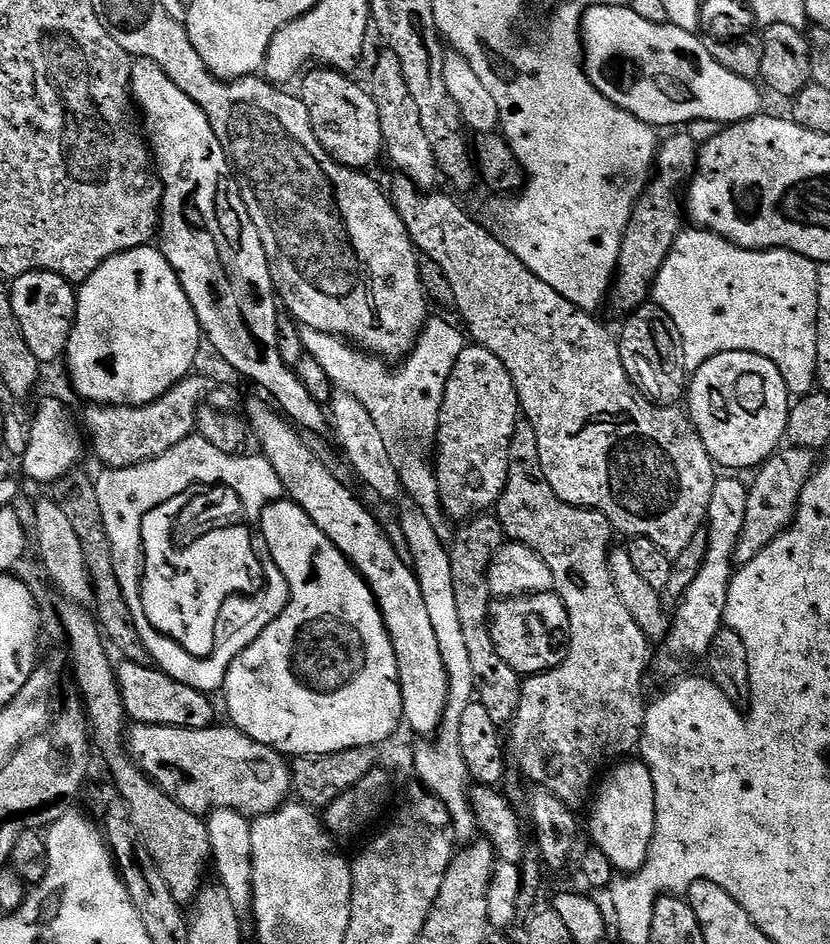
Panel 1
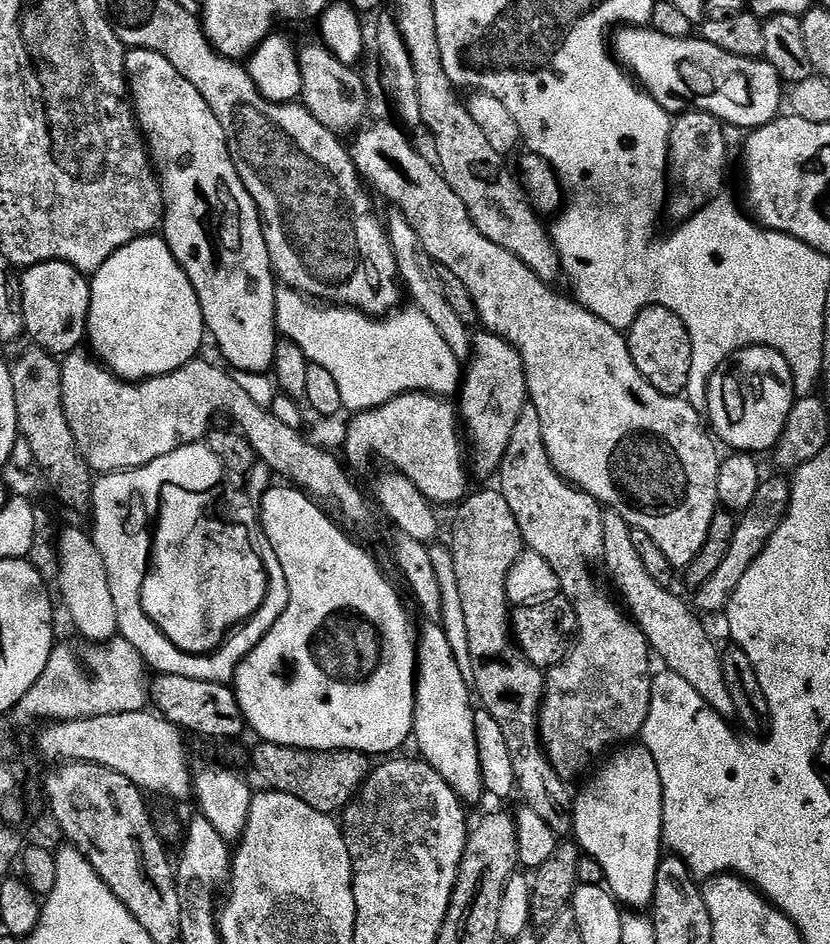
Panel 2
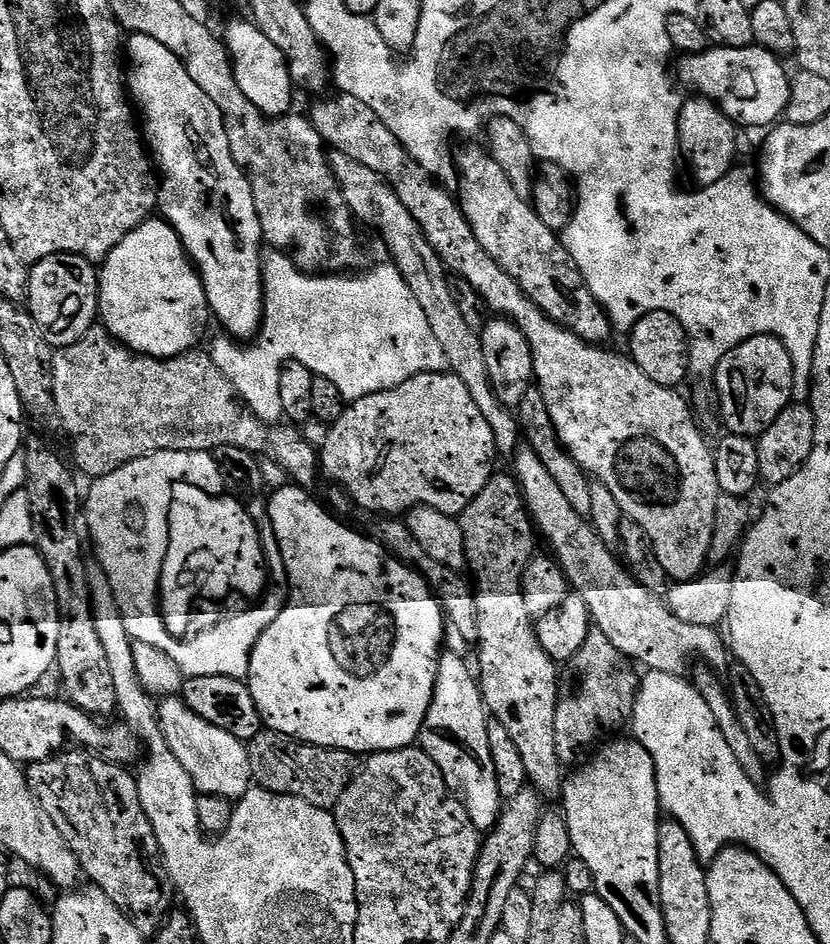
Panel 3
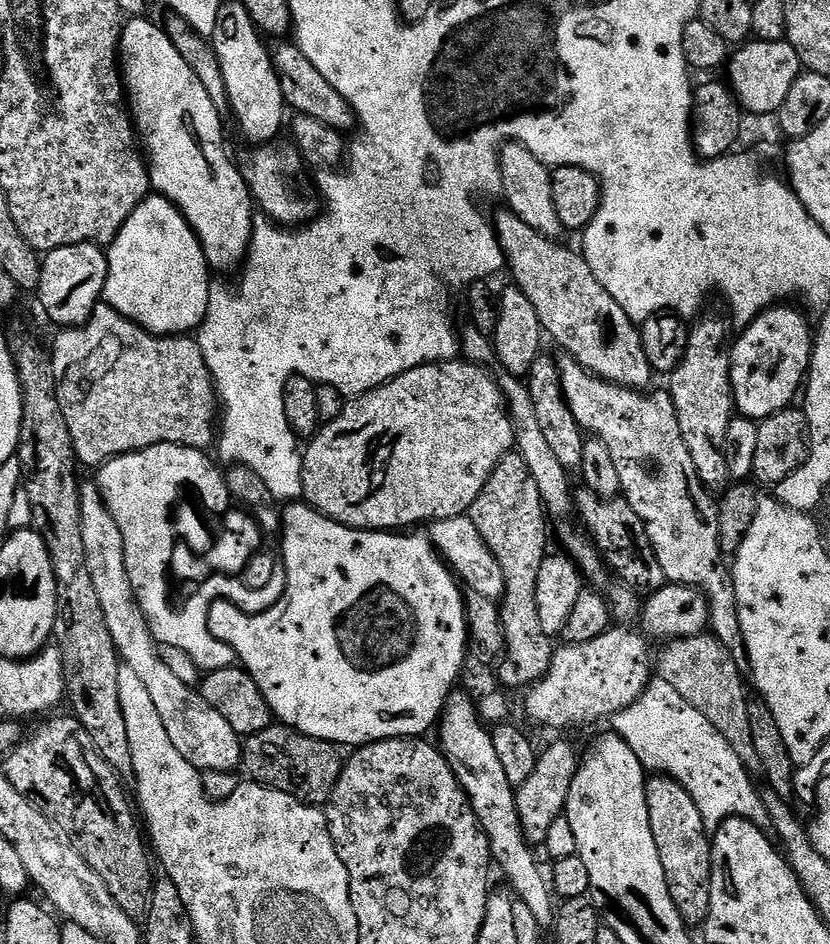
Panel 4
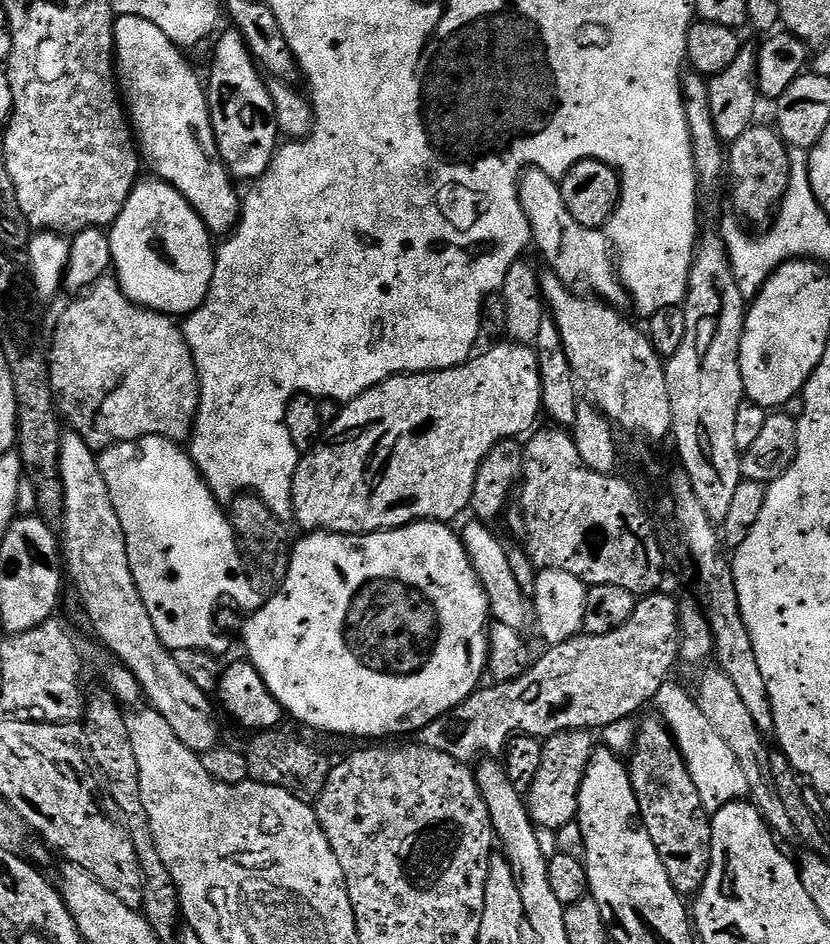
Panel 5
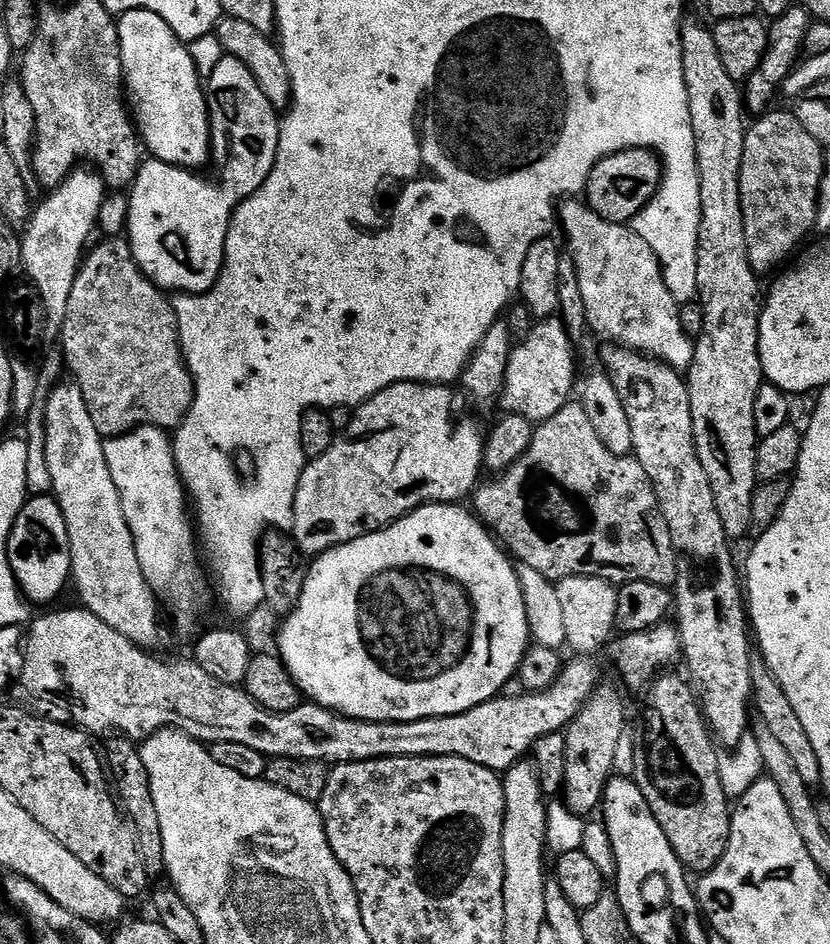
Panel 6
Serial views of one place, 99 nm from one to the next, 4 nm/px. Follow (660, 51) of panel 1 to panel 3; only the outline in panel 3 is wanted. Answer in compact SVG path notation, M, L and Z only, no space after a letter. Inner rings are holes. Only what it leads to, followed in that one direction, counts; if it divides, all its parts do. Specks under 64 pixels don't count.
M709 46L709 48L704 52L699 52L693 56L684 56L681 61L680 72L678 68L679 83L683 85L685 89L688 87L690 90L689 93L698 96L704 96L707 100L713 100L716 105L718 105L718 107L720 107L720 109L722 109L728 115L728 117L730 117L730 119L736 121L737 125L744 127L745 124L745 126L748 128L765 127L764 129L767 129L769 126L775 125L777 121L783 117L786 106L788 105L788 99L790 98L790 72L787 72L787 70L784 69L782 65L780 65L780 62L782 62L782 60L779 55L770 53L766 49L759 46L753 46L750 48L717 48L715 46Z

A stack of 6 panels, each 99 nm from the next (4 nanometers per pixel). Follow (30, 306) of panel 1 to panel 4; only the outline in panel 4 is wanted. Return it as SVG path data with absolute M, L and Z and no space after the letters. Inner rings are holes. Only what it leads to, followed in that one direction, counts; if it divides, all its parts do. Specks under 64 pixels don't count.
M87 243L55 248L43 257L40 265L40 304L45 314L57 324L57 329L79 328L101 303L107 277L108 257L101 245Z

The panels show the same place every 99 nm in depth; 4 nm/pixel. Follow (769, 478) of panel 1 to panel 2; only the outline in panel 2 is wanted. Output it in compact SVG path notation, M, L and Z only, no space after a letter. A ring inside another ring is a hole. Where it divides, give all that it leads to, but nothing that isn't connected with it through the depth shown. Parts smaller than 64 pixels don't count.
M765 479L763 483L761 483L757 493L754 494L754 500L750 502L748 508L745 509L739 519L735 521L733 536L729 542L729 549L726 550L726 554L722 558L721 565L718 566L717 572L694 592L694 597L696 597L694 608L697 613L723 613L725 609L727 609L728 600L731 598L733 590L738 586L742 574L750 567L756 555L764 548L765 541L772 536L777 525L780 524L780 519L784 516L784 509L788 503L789 491L790 484L787 479Z

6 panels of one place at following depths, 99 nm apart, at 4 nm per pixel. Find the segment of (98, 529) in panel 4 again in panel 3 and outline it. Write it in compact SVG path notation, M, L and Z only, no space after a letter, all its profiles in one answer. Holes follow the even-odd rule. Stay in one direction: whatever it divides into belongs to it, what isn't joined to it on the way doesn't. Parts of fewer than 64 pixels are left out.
M179 695L165 696L159 701L156 718L160 722L168 748L174 758L182 762L182 770L186 770L197 793L238 802L253 787L245 741L214 726L214 722L206 722L206 718L198 718L198 714L194 714L194 710L190 710L190 706L186 706L186 702Z

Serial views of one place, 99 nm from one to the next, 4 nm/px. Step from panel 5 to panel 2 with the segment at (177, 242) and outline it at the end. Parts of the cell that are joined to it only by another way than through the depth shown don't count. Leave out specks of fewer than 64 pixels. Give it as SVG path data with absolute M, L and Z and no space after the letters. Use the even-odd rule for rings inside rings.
M153 234L151 236L139 236L134 242L130 242L126 246L122 246L122 250L118 250L111 256L103 266L91 277L92 297L90 298L90 314L88 315L88 331L86 333L87 343L92 343L90 352L95 359L99 360L109 372L119 376L122 380L138 381L149 380L154 376L162 374L170 374L174 370L178 370L182 366L186 366L190 361L197 359L201 355L200 347L206 341L206 329L204 327L204 315L202 314L202 306L198 302L198 294L194 290L194 286L190 282L190 278L186 278L186 274L182 270L182 266L174 258L174 254L170 250L170 246L164 241L163 235Z

